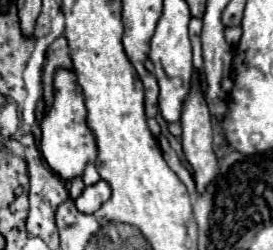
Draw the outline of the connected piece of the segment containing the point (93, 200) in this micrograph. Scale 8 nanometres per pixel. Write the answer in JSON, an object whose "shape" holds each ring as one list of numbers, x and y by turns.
{"shape":[[100,180,98,184,84,188,82,196,76,198,74,204,76,204,76,208,78,208,80,212,92,214,92,212,98,210,108,198,110,198,110,186,108,186,104,180]]}

